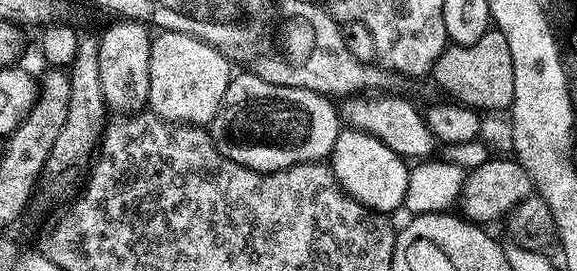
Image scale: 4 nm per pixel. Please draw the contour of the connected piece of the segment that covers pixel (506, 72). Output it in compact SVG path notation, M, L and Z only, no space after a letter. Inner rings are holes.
M489 29L477 44L448 45L443 55L435 61L433 79L444 90L448 99L470 106L480 112L503 112L515 98L513 92L513 55L503 33Z

